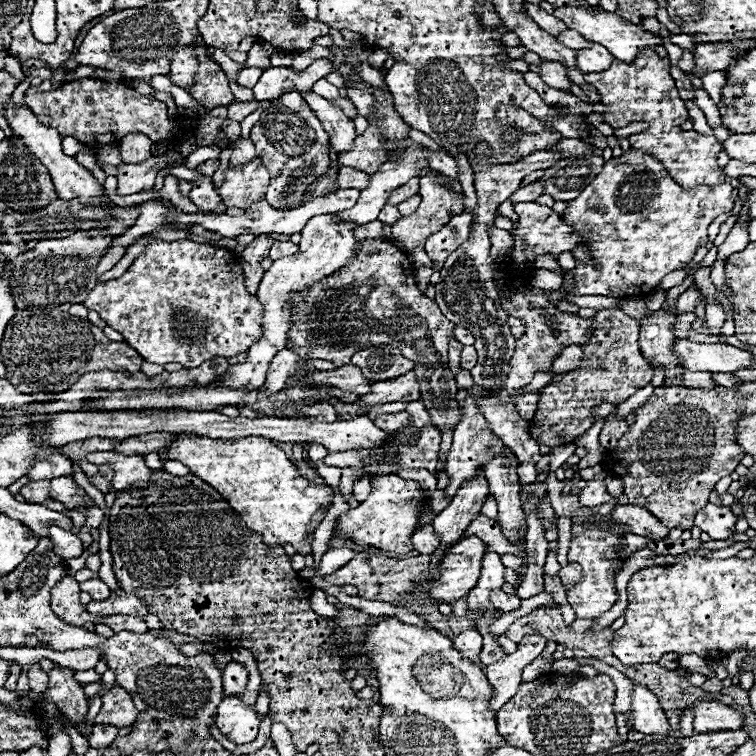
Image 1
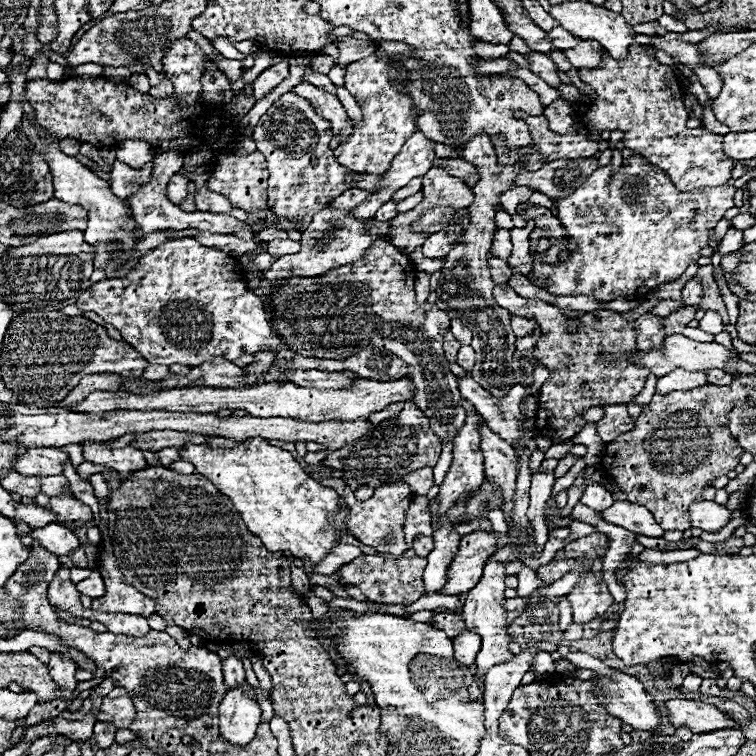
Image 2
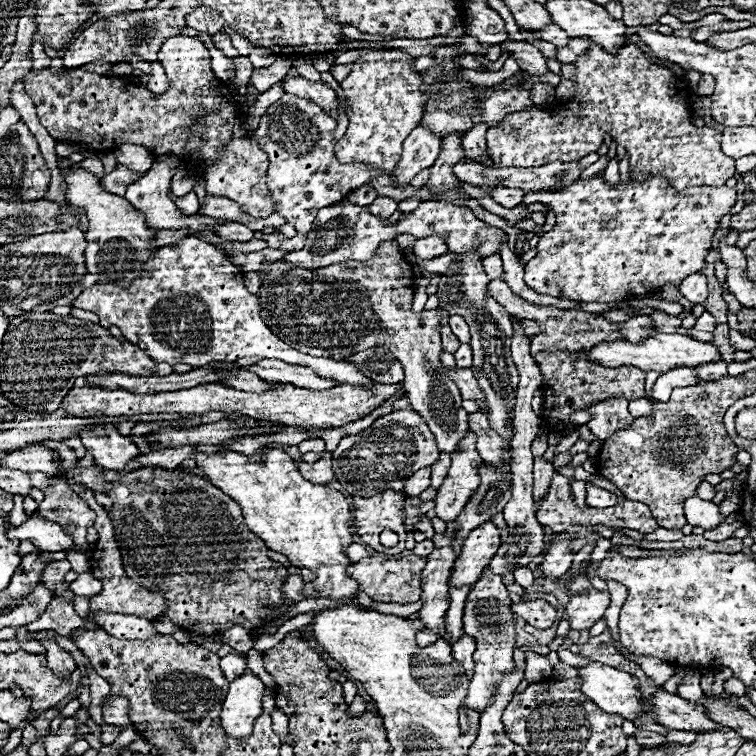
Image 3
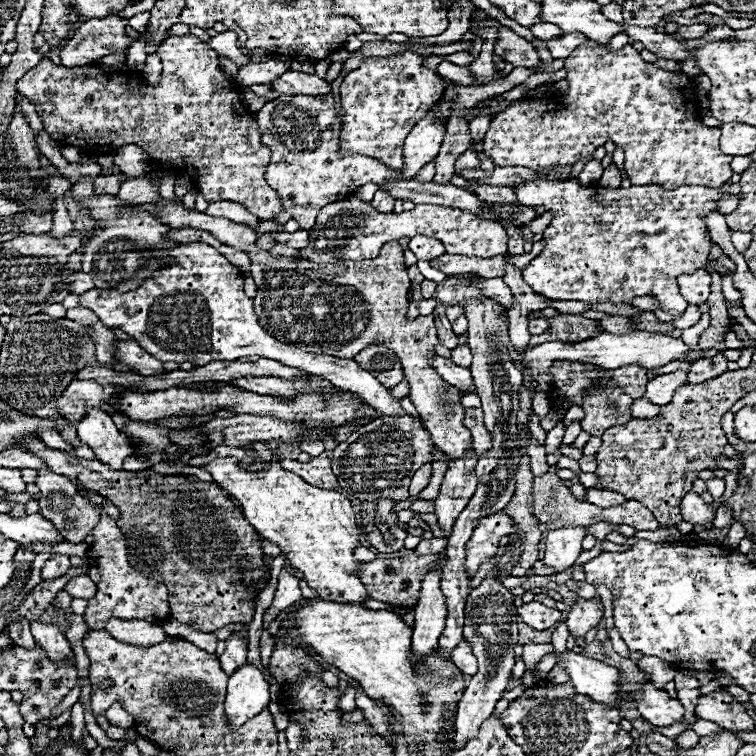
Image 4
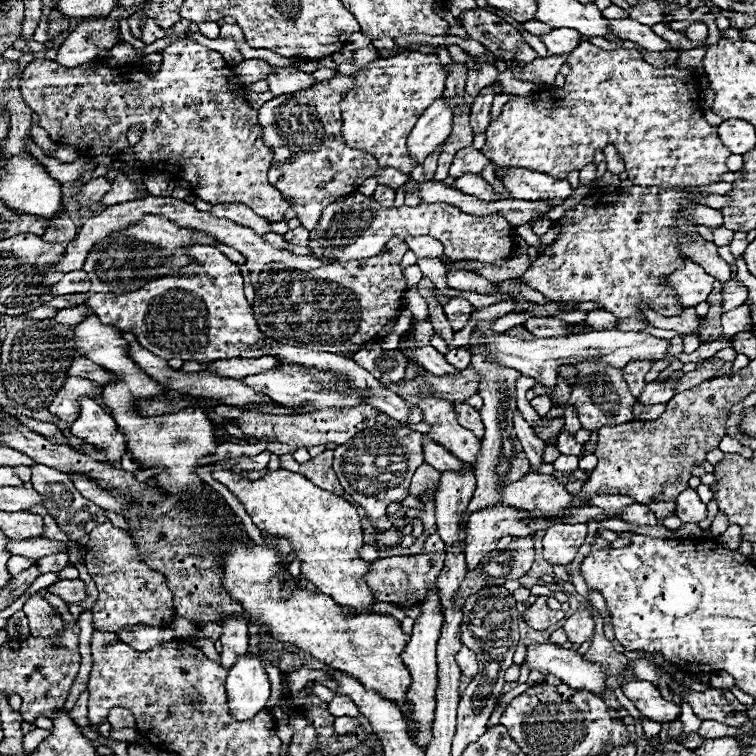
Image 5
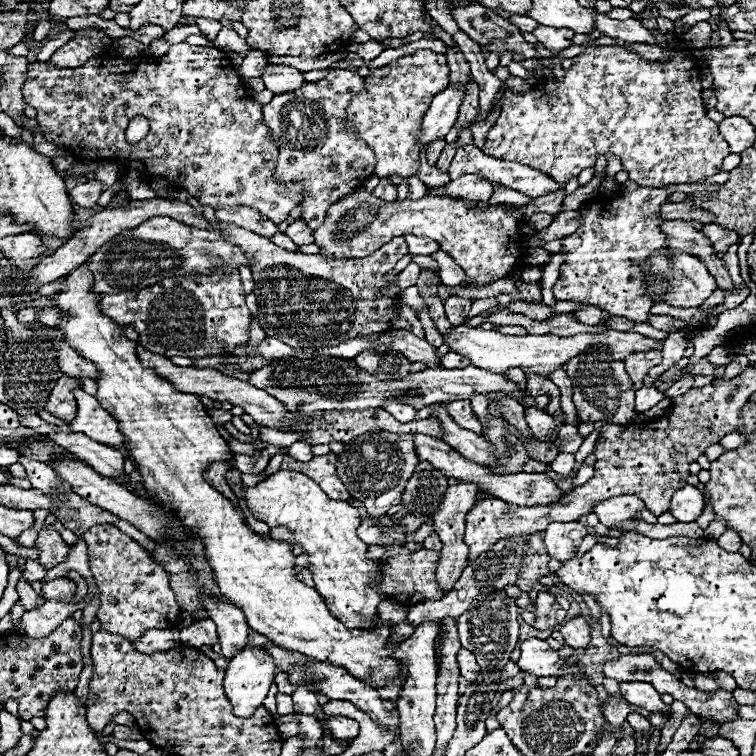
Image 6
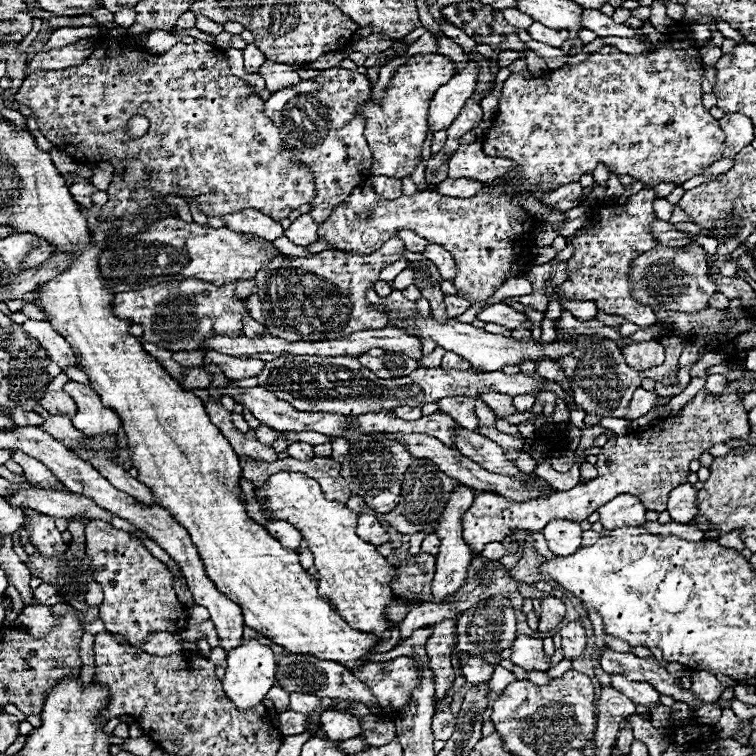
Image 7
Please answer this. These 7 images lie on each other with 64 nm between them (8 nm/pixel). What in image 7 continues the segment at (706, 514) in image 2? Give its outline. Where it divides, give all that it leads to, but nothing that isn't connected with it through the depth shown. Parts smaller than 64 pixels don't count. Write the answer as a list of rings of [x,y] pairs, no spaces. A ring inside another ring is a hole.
[[[680,484],[670,492],[668,512],[674,522],[686,524],[696,516],[696,502],[694,502],[696,492],[698,490],[692,484]]]

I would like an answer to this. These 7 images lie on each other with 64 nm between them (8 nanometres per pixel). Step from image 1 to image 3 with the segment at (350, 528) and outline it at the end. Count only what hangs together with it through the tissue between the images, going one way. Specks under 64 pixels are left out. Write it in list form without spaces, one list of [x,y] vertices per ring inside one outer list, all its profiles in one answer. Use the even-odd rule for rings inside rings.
[[[382,490],[372,498],[356,498],[354,504],[354,530],[362,540],[372,546],[376,552],[384,554],[400,554],[404,552],[406,528],[402,524],[404,496],[394,490]],[[382,530],[392,530],[398,534],[400,542],[394,548],[386,548],[380,544],[378,534]]]

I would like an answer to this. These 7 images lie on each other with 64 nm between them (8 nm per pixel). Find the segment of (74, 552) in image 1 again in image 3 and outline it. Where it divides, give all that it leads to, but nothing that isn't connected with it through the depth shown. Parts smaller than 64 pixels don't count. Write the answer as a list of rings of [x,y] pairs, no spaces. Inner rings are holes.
[[[28,518],[20,526],[8,524],[6,536],[20,542],[30,540],[36,548],[46,552],[62,552],[64,548],[74,546],[72,538],[56,522],[42,520],[42,518]]]

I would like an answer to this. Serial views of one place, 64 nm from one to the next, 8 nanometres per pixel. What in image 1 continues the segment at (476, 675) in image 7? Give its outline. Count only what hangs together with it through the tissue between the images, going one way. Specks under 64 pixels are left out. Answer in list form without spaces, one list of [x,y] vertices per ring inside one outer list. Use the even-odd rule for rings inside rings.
[[[466,630],[462,634],[458,634],[454,640],[454,648],[460,652],[462,658],[476,658],[480,654],[480,646],[482,646],[482,636],[476,630]]]

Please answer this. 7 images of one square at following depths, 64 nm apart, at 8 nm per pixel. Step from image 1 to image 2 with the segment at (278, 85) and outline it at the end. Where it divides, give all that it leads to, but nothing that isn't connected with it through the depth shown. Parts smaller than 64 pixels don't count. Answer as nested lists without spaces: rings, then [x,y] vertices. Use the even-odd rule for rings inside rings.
[[[318,54],[318,56],[312,60],[312,70],[314,70],[314,72],[322,72],[322,74],[326,74],[326,72],[330,72],[330,68],[332,68],[334,64],[336,64],[336,62],[334,62],[332,56]],[[278,62],[270,68],[266,68],[254,82],[252,82],[252,88],[254,88],[254,96],[256,100],[270,94],[284,78],[288,76],[288,62]]]

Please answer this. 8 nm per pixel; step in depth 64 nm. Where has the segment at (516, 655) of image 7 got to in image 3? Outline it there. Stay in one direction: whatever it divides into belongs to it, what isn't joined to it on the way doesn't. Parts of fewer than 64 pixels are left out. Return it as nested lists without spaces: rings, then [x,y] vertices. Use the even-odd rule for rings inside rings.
[[[588,662],[576,666],[578,680],[582,682],[582,694],[592,698],[602,710],[610,714],[620,714],[624,720],[634,720],[638,712],[644,710],[642,694],[636,688],[638,682],[632,674],[624,674],[612,666],[600,662]]]

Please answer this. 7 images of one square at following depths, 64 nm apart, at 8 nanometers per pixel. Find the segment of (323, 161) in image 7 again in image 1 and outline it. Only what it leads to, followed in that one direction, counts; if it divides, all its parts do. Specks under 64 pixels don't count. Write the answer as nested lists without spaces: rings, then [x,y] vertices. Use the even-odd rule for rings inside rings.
[[[286,92],[280,98],[272,100],[270,106],[262,112],[260,120],[254,124],[254,128],[250,132],[250,140],[254,142],[256,154],[262,158],[264,166],[270,172],[270,186],[266,192],[266,202],[270,206],[274,206],[276,210],[290,210],[290,206],[286,204],[286,198],[284,198],[284,190],[290,182],[292,172],[296,172],[296,170],[310,168],[314,174],[314,180],[308,186],[308,190],[304,192],[300,204],[312,202],[320,196],[328,196],[338,190],[336,188],[338,166],[328,170],[328,166],[330,166],[328,134],[322,128],[322,122],[314,116],[310,106],[298,92]]]

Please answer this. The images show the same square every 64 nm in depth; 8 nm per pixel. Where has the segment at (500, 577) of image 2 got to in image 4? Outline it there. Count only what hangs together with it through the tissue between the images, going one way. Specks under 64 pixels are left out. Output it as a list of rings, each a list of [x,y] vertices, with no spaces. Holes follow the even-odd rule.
[[[482,582],[476,590],[468,594],[466,600],[466,624],[464,624],[464,640],[470,642],[476,658],[478,672],[472,676],[468,688],[458,702],[455,716],[454,748],[460,750],[468,740],[478,736],[478,730],[484,718],[490,718],[494,712],[494,704],[502,698],[502,692],[508,684],[510,670],[514,666],[514,646],[518,644],[518,614],[512,604],[514,596],[500,582]]]

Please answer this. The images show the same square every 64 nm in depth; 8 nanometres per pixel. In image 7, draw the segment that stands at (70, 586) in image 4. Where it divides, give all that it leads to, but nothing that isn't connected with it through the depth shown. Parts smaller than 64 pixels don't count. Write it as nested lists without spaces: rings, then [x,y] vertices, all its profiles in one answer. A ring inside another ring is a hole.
[[[40,584],[38,588],[34,588],[32,598],[34,598],[32,604],[46,604],[46,606],[52,606],[56,602],[62,602],[58,590],[54,586],[48,586],[48,584]]]

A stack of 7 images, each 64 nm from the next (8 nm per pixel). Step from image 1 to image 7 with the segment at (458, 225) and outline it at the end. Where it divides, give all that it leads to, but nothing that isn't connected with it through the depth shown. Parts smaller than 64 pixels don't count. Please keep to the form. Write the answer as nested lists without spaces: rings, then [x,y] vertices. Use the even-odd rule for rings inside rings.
[[[398,230],[396,232],[396,236],[404,242],[404,248],[406,250],[410,250],[410,252],[422,252],[424,250],[424,246],[428,244],[428,240],[424,240],[424,238],[420,238],[418,234],[414,234],[412,230]]]

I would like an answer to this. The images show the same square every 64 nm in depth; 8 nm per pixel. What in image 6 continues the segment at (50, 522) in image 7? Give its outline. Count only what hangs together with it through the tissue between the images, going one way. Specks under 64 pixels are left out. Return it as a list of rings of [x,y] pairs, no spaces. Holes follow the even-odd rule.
[[[42,526],[38,530],[36,548],[40,550],[40,556],[38,556],[40,562],[44,562],[44,566],[48,568],[54,568],[68,556],[68,544],[64,544],[64,540],[60,538],[60,532],[54,526]]]

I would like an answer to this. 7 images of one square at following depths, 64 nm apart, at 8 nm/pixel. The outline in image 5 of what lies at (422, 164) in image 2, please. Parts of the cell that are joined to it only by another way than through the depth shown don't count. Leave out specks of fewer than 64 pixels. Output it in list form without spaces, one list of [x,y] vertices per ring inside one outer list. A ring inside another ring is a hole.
[[[444,96],[436,98],[418,118],[412,134],[408,136],[408,150],[412,158],[416,158],[416,164],[422,164],[426,156],[450,136],[452,118],[452,108]]]

